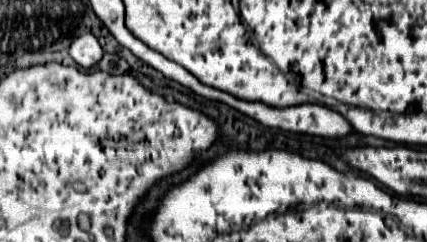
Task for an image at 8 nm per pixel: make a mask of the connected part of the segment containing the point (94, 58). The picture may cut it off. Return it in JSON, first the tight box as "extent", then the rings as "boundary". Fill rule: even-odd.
{"extent":[69,34,103,68],"boundary":[[[81,34],[73,40],[73,44],[69,46],[69,54],[71,58],[83,66],[83,68],[91,68],[93,64],[97,64],[103,56],[103,48],[99,46],[97,38],[93,34]]]}

